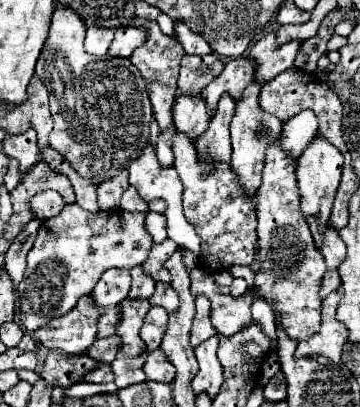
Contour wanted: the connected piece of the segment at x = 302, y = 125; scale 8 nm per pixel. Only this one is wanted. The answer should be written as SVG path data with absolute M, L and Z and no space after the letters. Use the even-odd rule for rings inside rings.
M307 110L299 112L289 122L285 122L283 136L281 136L281 148L285 148L285 152L289 152L289 156L293 156L293 160L297 162L301 152L305 150L305 144L309 144L313 134L317 134L315 114L307 112ZM305 114L309 114L313 118L305 118Z

